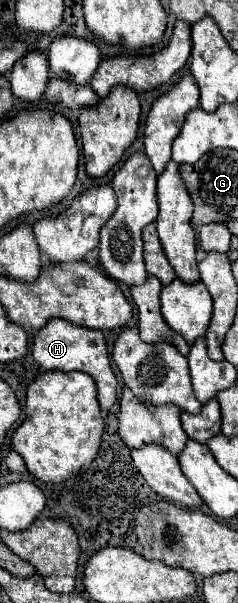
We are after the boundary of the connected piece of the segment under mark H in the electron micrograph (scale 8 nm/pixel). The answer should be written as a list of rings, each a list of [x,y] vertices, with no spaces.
[[[52,318],[44,328],[38,330],[34,344],[32,344],[32,356],[34,356],[34,362],[40,364],[42,370],[62,370],[62,372],[80,370],[80,372],[90,374],[96,382],[100,408],[108,410],[114,404],[118,382],[116,382],[116,376],[114,376],[112,366],[110,366],[104,334],[100,330],[80,328],[76,324],[70,324],[68,320]]]

